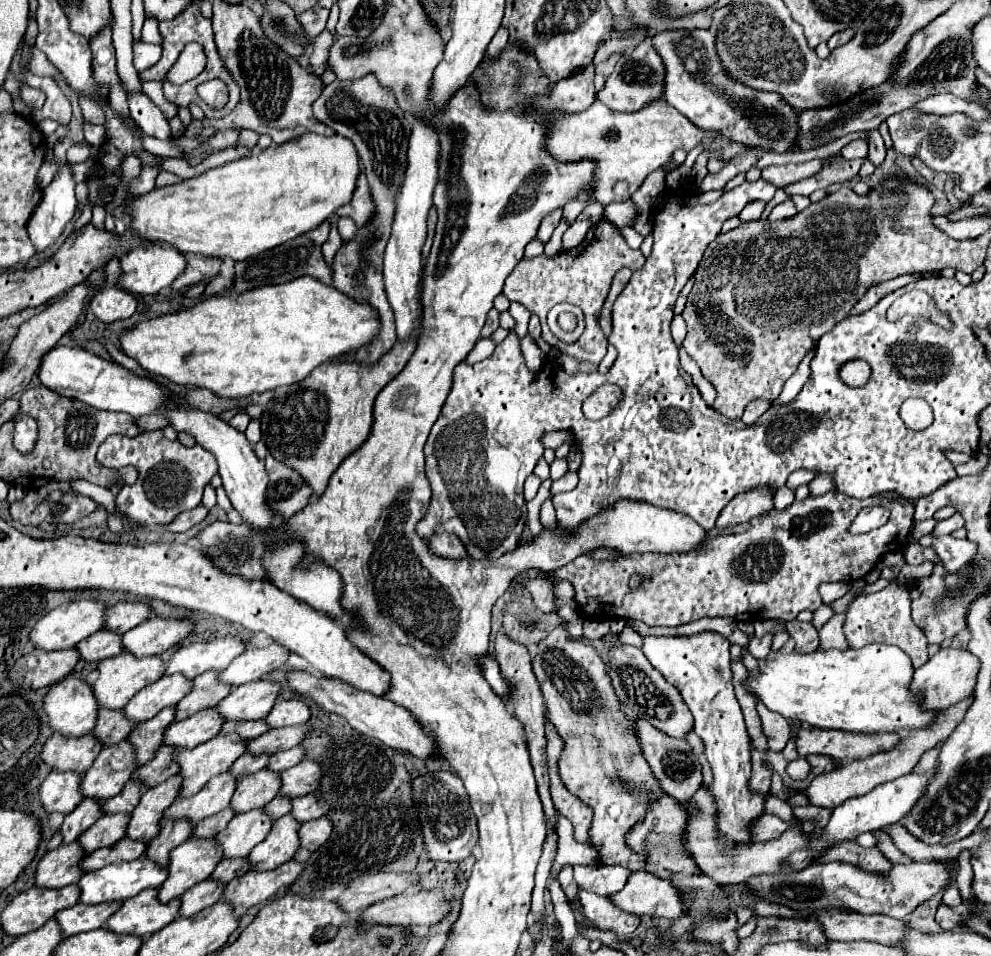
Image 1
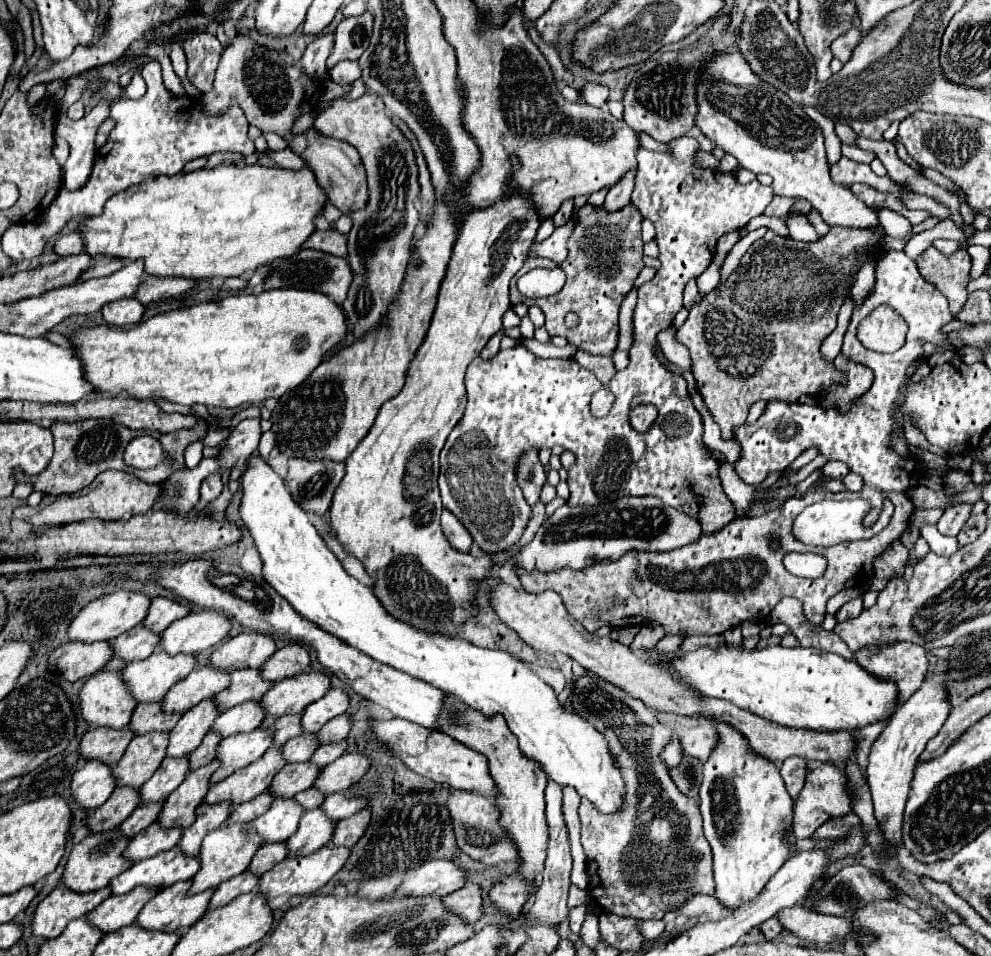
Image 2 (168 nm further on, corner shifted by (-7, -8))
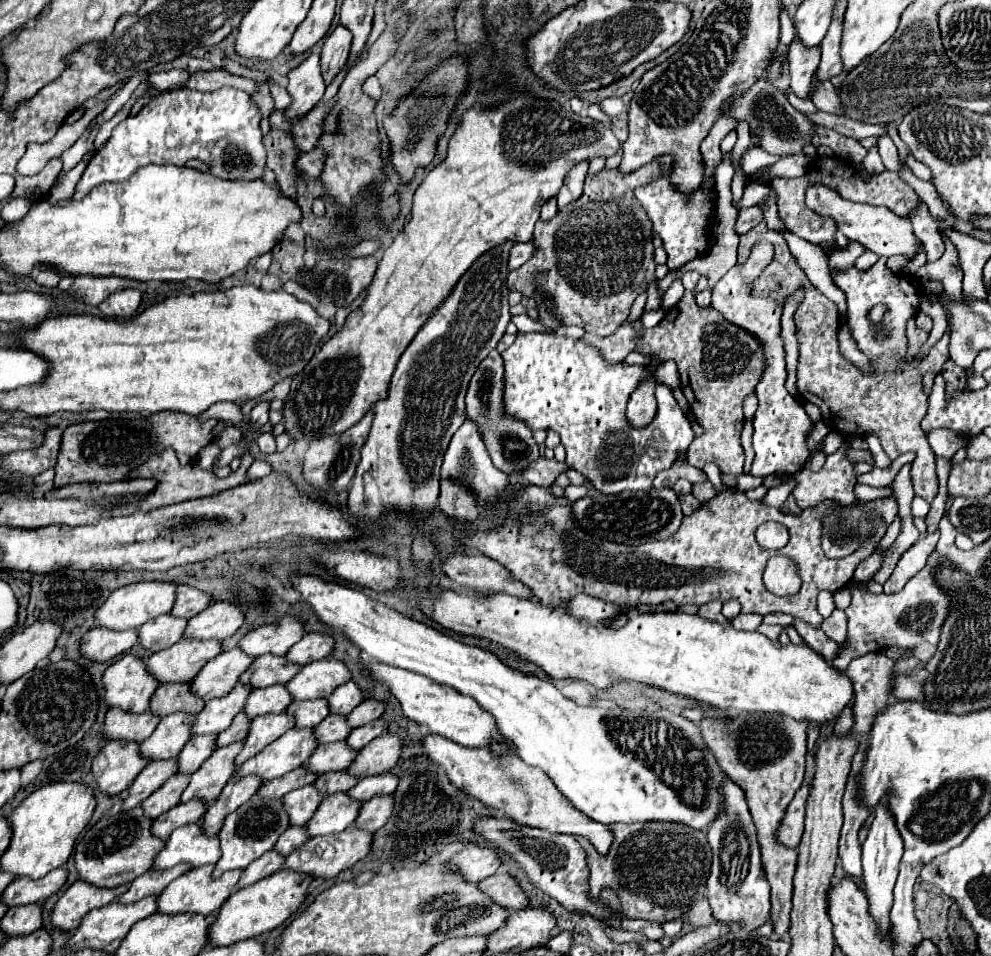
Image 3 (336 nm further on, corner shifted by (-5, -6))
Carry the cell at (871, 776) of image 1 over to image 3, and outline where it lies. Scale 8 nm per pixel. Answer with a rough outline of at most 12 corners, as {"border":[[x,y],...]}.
{"border":[[802,785],[780,821],[780,845],[796,849],[810,785]]}

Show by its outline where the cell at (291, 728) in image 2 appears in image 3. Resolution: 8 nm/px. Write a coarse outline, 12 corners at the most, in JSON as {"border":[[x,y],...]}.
{"border":[[298,701],[296,727],[316,727],[328,717],[328,701]]}

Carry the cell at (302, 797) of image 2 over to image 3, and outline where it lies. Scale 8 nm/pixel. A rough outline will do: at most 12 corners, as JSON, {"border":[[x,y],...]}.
{"border":[[344,771],[320,775],[314,787],[328,795],[348,791],[358,781]]}

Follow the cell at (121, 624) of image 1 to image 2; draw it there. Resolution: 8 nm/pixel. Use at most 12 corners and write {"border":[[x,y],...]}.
{"border":[[156,597],[142,625],[162,633],[190,609],[176,601]]}

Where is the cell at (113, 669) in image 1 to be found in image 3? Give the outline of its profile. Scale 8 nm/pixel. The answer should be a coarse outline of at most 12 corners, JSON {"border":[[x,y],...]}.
{"border":[[180,639],[148,659],[160,683],[192,681],[222,641]]}

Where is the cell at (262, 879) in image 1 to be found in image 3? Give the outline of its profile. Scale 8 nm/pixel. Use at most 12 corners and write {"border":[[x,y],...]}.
{"border":[[348,827],[312,837],[284,869],[336,877],[364,859],[372,833]]}

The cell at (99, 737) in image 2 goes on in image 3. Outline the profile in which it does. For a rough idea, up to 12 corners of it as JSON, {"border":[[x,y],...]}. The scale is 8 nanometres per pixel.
{"border":[[150,711],[106,713],[108,739],[140,743],[154,733],[160,717]]}

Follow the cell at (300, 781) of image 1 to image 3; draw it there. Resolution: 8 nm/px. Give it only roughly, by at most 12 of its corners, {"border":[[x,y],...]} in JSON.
{"border":[[386,733],[360,749],[348,771],[386,773],[400,759],[402,739]]}

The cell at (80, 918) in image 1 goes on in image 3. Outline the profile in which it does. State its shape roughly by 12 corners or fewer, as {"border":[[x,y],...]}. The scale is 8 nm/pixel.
{"border":[[192,865],[150,869],[118,897],[134,903],[162,893]]}

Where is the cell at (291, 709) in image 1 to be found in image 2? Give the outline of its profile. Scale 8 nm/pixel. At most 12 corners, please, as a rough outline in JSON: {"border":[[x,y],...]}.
{"border":[[330,689],[302,711],[302,733],[316,733],[348,709],[348,695]]}

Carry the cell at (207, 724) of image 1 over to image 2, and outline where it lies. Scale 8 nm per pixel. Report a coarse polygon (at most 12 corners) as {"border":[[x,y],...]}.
{"border":[[246,701],[214,719],[210,733],[222,739],[258,729],[266,715]]}

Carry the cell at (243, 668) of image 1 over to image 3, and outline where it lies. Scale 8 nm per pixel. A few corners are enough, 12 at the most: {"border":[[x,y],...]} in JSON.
{"border":[[306,633],[286,653],[292,663],[308,665],[330,657],[332,635]]}

